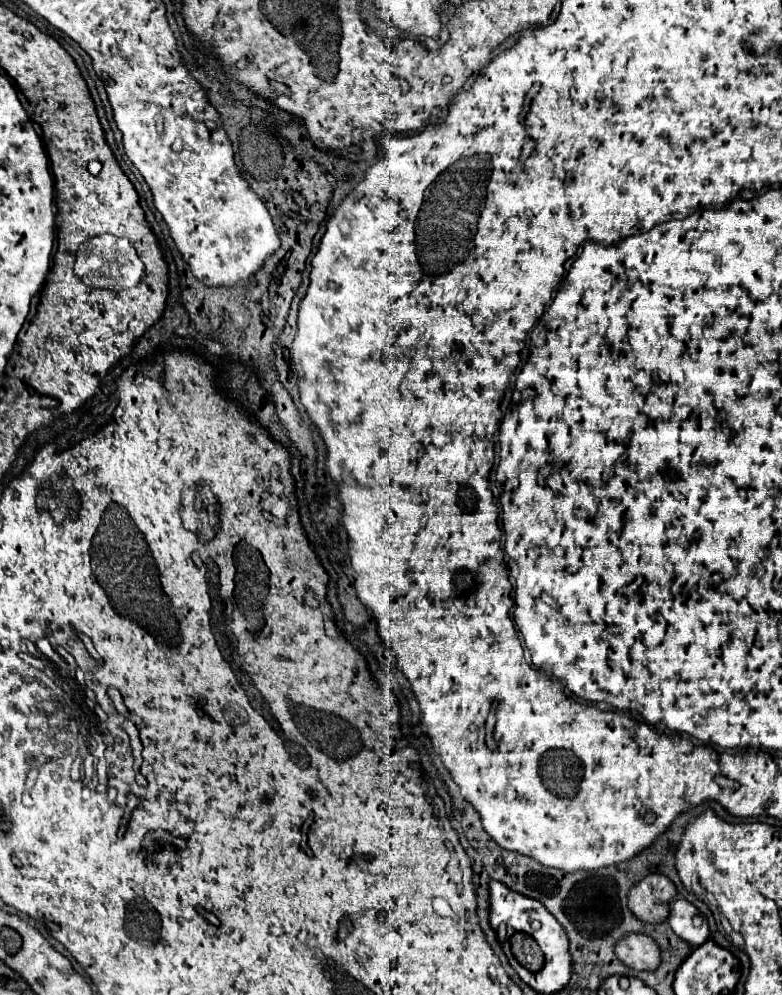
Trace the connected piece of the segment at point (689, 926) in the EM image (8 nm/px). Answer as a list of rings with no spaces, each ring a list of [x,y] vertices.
[[[682,896],[670,902],[670,916],[666,922],[670,924],[674,934],[686,940],[690,946],[700,946],[710,936],[706,918],[698,912],[696,906],[692,906]]]

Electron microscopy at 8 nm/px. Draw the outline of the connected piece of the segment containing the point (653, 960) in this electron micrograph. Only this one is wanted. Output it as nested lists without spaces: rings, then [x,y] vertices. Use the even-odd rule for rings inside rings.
[[[626,934],[614,944],[614,954],[634,970],[654,970],[660,964],[660,950],[646,934]]]

